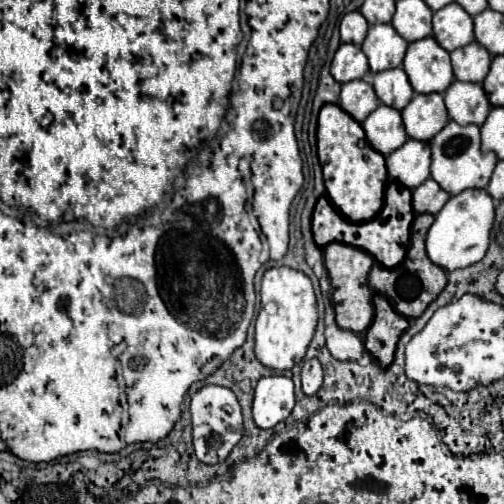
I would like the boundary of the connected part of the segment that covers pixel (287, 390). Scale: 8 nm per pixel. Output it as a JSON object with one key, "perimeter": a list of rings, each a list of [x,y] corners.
{"perimeter":[[[288,376],[260,378],[254,390],[252,414],[258,428],[274,428],[294,408],[294,384]]]}

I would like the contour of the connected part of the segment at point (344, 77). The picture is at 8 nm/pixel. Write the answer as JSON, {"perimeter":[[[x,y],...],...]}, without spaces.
{"perimeter":[[[340,44],[340,48],[336,50],[332,58],[332,66],[330,66],[332,78],[340,84],[346,84],[350,80],[364,78],[366,72],[368,72],[368,60],[364,52],[360,50],[360,46]]]}

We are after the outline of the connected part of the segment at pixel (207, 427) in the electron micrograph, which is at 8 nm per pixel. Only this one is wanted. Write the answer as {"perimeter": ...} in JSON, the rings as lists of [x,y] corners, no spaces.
{"perimeter":[[[204,386],[192,396],[192,434],[194,434],[194,450],[200,462],[204,464],[218,464],[224,462],[230,454],[230,450],[240,442],[242,438],[242,414],[240,404],[232,390],[222,386]]]}

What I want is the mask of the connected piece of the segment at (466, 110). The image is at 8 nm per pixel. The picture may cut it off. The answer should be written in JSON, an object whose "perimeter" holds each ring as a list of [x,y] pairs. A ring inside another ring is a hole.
{"perimeter":[[[454,80],[450,88],[444,92],[444,102],[450,120],[462,126],[482,126],[490,112],[490,104],[482,90],[482,84]]]}

